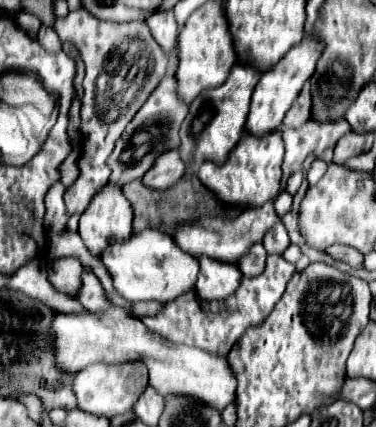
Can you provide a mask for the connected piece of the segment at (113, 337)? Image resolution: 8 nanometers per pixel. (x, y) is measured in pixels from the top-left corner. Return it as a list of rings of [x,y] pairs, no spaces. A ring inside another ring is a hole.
[[[110,307],[100,313],[56,313],[46,329],[46,337],[54,345],[56,369],[62,373],[78,373],[90,363],[114,365],[142,361],[148,369],[150,387],[154,387],[160,395],[190,395],[218,409],[224,409],[234,401],[238,381],[234,381],[234,371],[230,371],[226,357],[216,357],[202,349],[170,343],[164,337],[148,331],[140,319],[130,317],[120,307]]]

